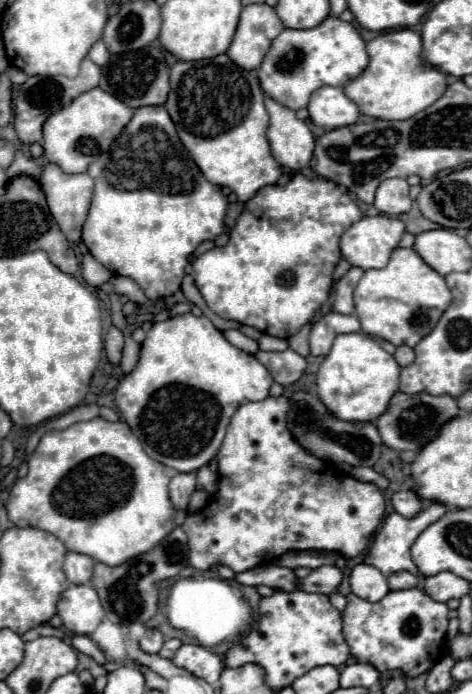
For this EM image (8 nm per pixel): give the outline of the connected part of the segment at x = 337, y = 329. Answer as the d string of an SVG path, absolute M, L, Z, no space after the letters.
M327 312L311 328L311 336L309 336L311 354L325 356L331 350L331 344L339 334L351 334L351 332L359 332L359 330L361 328L359 328L357 316L353 316L353 314L343 316L337 312Z

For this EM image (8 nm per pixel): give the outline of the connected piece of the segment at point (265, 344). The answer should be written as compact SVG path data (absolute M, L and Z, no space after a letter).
M263 334L259 338L259 348L261 350L287 350L287 340L275 338L275 336L269 336L269 334Z

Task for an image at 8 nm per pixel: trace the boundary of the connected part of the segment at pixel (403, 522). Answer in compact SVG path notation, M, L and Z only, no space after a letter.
M433 500L433 502L427 502L425 508L423 508L417 516L413 516L413 518L405 518L405 516L401 516L401 514L397 514L397 512L389 514L389 516L385 518L381 530L377 532L377 536L375 536L375 540L373 540L367 556L365 556L365 564L379 568L383 576L391 576L391 574L401 572L401 570L407 570L407 572L411 572L411 574L419 574L419 570L415 568L415 564L413 564L413 560L411 560L411 552L409 552L409 550L411 550L411 544L417 540L417 536L419 536L429 524L433 524L435 520L439 520L445 512L447 512L447 506Z

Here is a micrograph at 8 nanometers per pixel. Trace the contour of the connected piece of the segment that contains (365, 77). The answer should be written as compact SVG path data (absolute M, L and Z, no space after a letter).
M411 28L387 32L373 38L371 42L367 42L367 54L369 54L367 68L357 78L353 78L347 86L343 86L345 96L349 96L349 100L353 100L361 108L361 114L365 116L381 118L381 120L409 120L417 112L433 104L437 98L441 98L447 88L447 82L445 82L447 76L421 60L421 36Z

